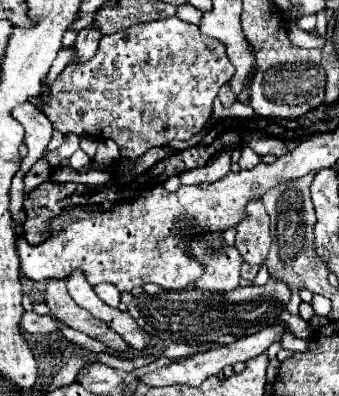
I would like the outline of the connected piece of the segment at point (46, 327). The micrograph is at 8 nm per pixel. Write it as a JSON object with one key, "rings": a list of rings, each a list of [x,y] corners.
{"rings":[[[24,311],[20,319],[22,333],[58,333],[56,321],[44,315],[36,315],[34,311]]]}

